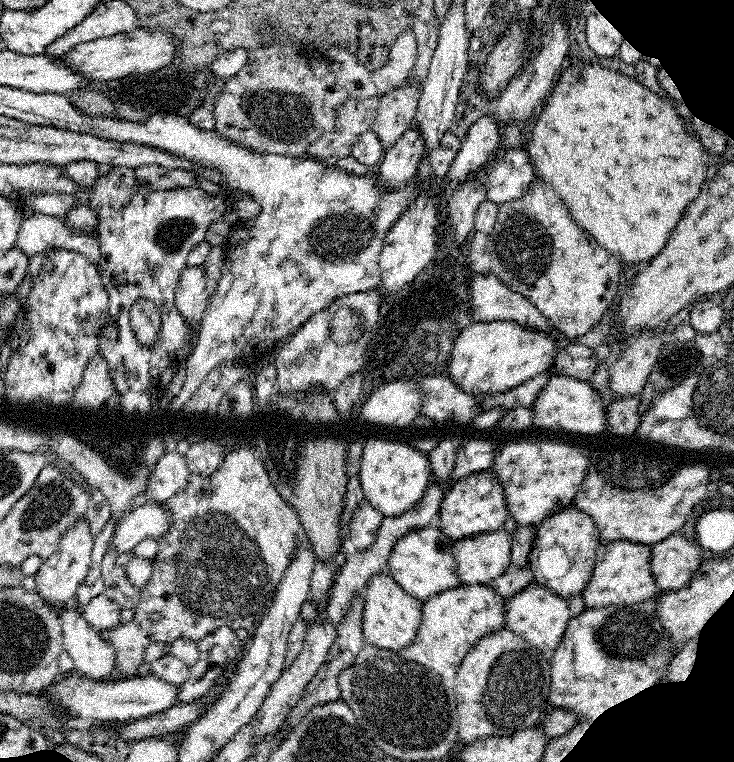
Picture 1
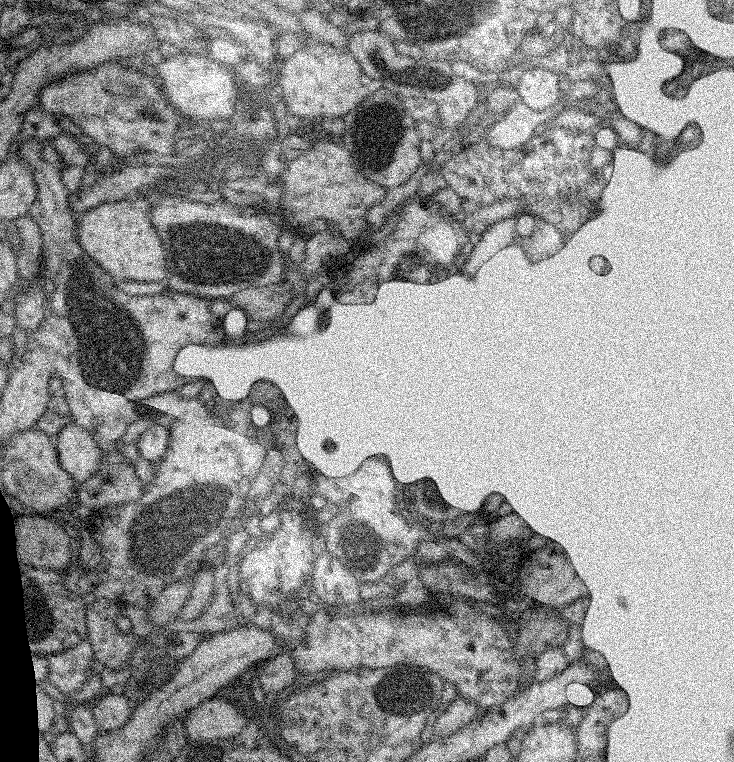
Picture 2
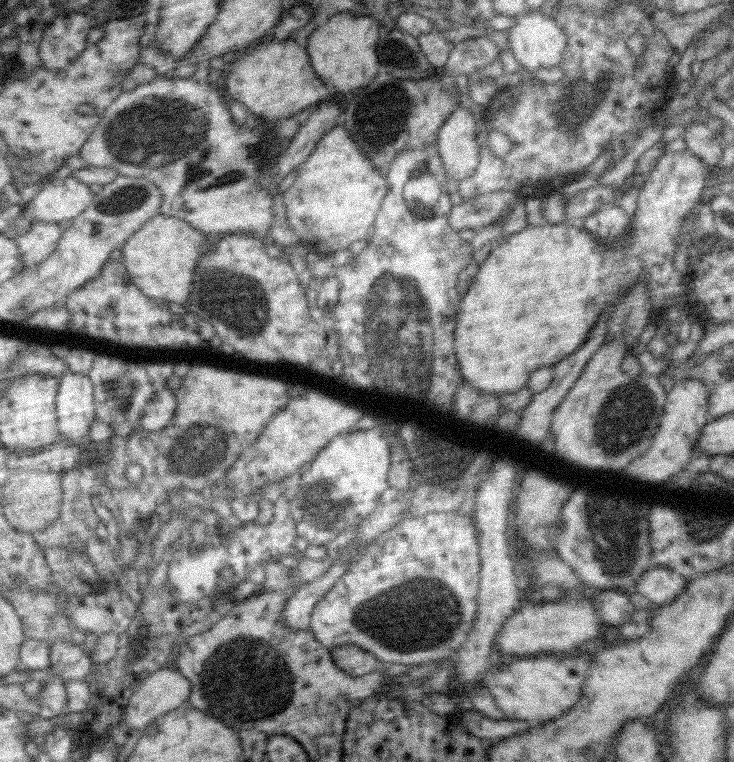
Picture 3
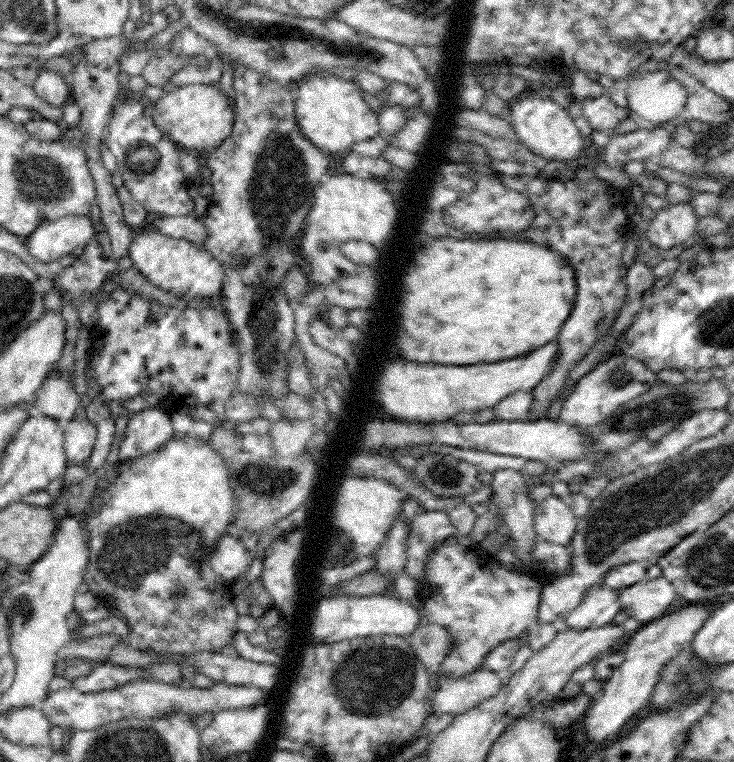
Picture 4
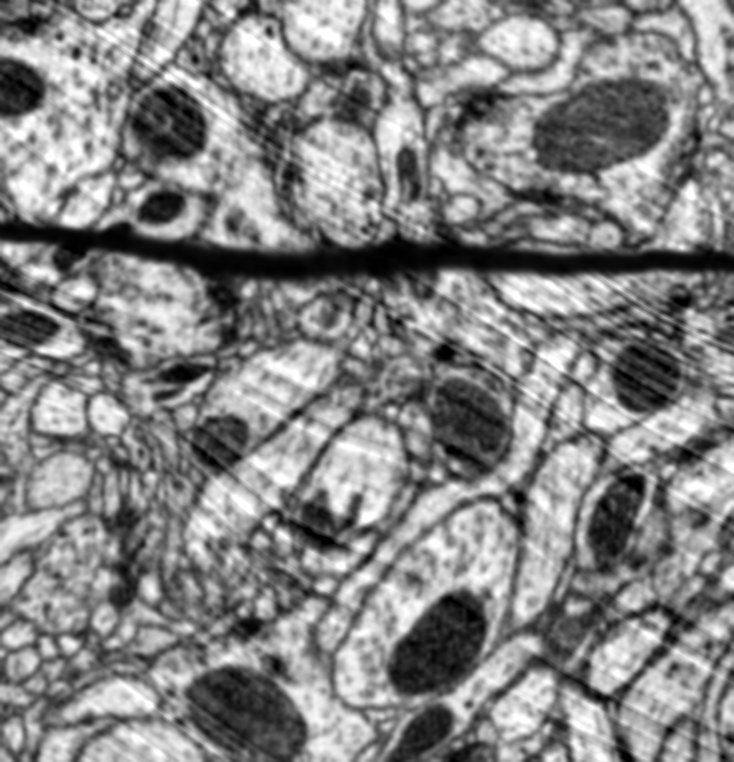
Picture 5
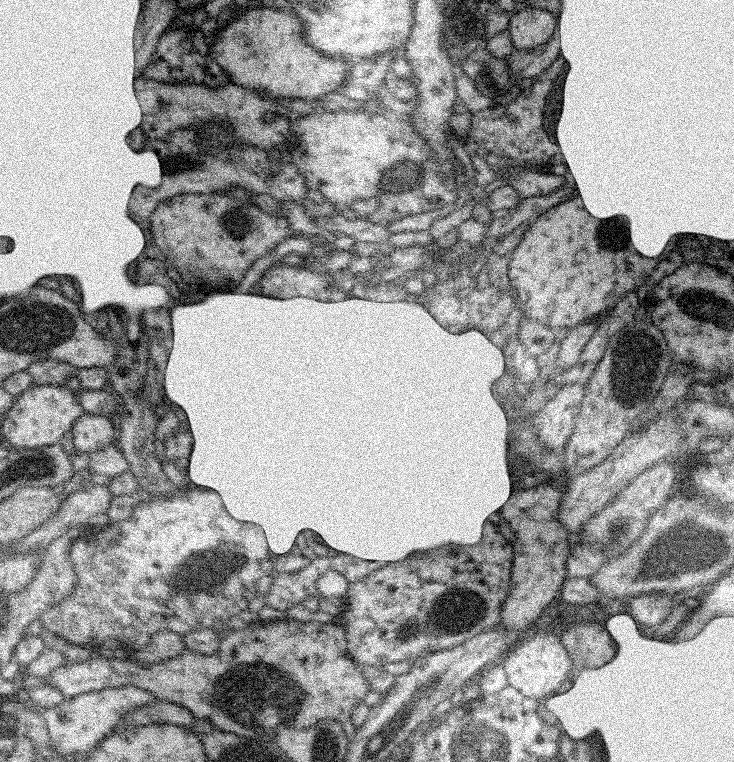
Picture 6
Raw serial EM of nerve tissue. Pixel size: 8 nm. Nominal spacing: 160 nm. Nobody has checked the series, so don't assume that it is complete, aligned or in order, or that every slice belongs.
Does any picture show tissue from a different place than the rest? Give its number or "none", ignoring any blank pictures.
1

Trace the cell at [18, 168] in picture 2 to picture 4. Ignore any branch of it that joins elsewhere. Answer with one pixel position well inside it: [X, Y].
[55, 240]

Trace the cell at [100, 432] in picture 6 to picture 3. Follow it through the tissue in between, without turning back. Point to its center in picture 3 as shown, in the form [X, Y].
[75, 409]

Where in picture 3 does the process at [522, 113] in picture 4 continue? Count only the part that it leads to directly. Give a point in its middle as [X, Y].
[539, 44]

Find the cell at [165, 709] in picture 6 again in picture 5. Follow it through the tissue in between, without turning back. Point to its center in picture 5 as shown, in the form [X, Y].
[59, 747]

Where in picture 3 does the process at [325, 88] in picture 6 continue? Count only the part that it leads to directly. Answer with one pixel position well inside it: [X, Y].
[278, 80]

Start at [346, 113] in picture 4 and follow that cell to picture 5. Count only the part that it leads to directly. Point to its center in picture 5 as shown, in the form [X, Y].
[322, 26]

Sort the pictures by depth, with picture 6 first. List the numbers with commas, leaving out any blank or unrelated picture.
6, 5, 3, 2, 4

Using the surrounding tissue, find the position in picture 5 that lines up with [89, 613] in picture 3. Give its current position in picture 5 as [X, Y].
[81, 591]

